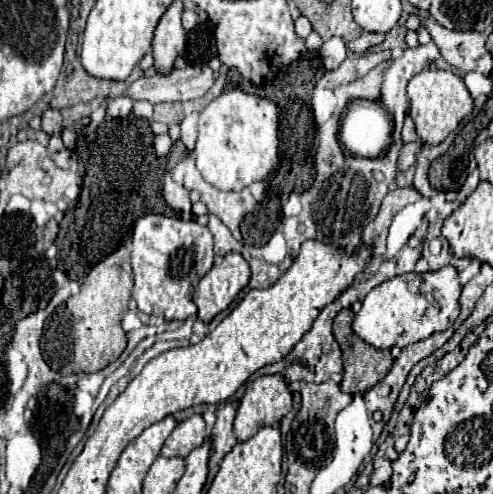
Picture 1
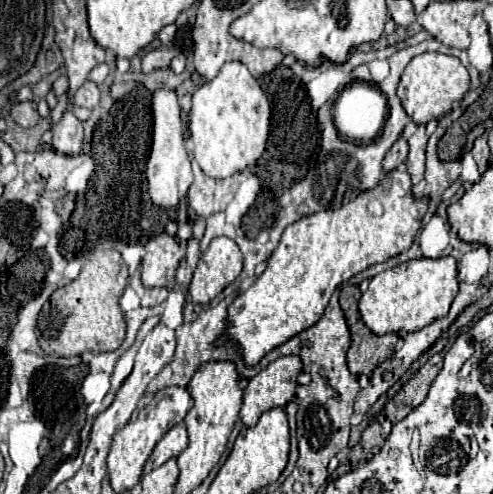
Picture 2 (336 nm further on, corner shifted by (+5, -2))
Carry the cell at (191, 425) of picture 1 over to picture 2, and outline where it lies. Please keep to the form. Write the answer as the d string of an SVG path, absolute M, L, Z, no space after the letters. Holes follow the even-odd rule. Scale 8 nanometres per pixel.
M178 423L174 425L154 447L148 463L146 463L146 469L156 469L160 467L162 463L166 463L170 457L178 457L188 445L188 433L186 433L186 425L184 423Z

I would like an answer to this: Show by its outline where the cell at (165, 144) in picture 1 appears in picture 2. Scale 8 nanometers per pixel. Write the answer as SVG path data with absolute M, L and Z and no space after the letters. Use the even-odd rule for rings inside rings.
M158 89L152 97L152 113L154 113L154 133L152 133L152 149L146 165L148 193L156 207L174 209L192 185L192 169L190 169L188 153L184 149L182 119L180 119L180 105L176 93L170 89Z

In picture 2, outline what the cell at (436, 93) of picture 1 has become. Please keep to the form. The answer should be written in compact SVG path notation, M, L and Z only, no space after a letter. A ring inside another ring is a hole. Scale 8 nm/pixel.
M422 53L416 55L404 69L398 85L398 97L402 101L404 111L418 125L426 125L432 119L440 119L452 111L456 101L470 89L470 75L458 57L444 53Z

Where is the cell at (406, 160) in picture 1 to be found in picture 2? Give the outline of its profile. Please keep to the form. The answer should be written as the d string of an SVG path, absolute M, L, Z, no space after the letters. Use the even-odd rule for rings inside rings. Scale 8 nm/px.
M402 165L386 173L384 179L374 189L362 191L354 201L348 201L334 211L312 213L288 225L286 231L282 233L280 245L274 249L274 255L270 255L268 259L266 271L228 307L230 311L228 337L238 341L244 355L244 363L254 367L274 347L286 343L290 337L312 327L322 317L330 301L330 295L342 281L368 269L370 265L382 263L394 255L408 251L416 231L420 229L426 209L428 209L428 197L416 199L412 195L412 181L406 167Z

